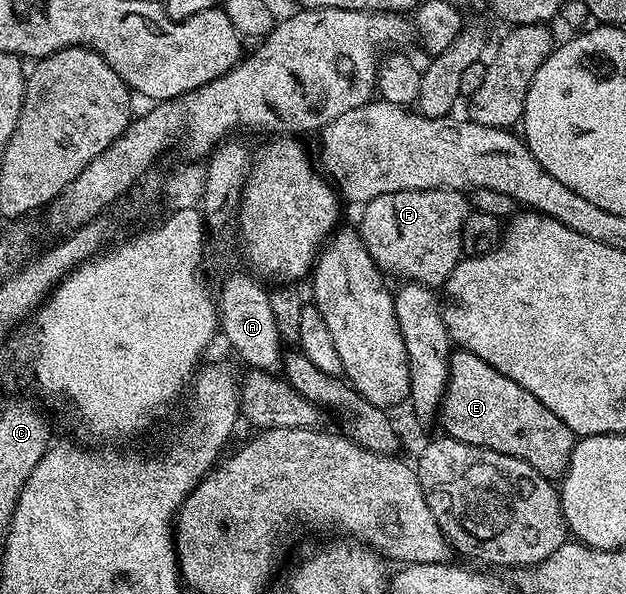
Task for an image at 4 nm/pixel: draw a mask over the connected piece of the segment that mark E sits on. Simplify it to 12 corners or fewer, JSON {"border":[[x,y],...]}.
{"border":[[449,354],[442,430],[564,477],[575,434],[515,379]]}

